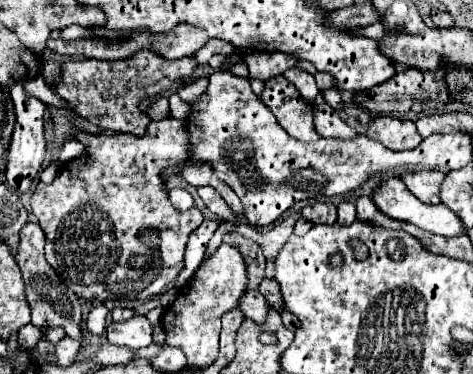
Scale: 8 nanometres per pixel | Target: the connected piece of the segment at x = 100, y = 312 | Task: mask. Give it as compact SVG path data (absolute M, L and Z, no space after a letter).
M94 306L88 314L88 322L86 328L94 334L102 334L106 328L106 316L108 316L108 308L106 306Z

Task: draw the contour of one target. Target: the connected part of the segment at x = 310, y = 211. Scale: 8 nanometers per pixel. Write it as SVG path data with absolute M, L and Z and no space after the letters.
M318 202L312 206L306 206L302 210L302 216L306 220L316 220L318 224L336 224L336 206L334 204L326 204L326 202Z

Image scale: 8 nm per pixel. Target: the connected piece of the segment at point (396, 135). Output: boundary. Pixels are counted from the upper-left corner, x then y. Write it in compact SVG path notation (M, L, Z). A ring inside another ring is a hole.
M392 116L372 118L366 136L382 142L390 150L412 150L422 140L412 120L400 120Z

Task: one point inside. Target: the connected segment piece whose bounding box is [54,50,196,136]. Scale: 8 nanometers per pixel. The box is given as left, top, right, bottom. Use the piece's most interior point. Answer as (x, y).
(103, 92)

